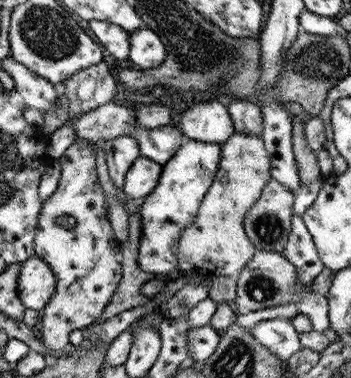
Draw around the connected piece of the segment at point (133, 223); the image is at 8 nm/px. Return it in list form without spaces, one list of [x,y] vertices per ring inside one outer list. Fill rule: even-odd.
[[[138,208],[138,211],[129,216],[129,236],[124,243],[121,243],[121,250],[119,250],[123,257],[121,262],[122,279],[115,294],[111,297],[110,303],[104,307],[104,313],[98,320],[108,320],[108,318],[112,318],[112,316],[124,312],[124,310],[138,307],[138,305],[144,305],[144,303],[148,302],[141,293],[142,287],[148,281],[160,279],[164,282],[176,282],[184,276],[184,272],[179,269],[162,274],[140,270],[137,264],[137,255],[142,226],[142,216],[140,208]]]

